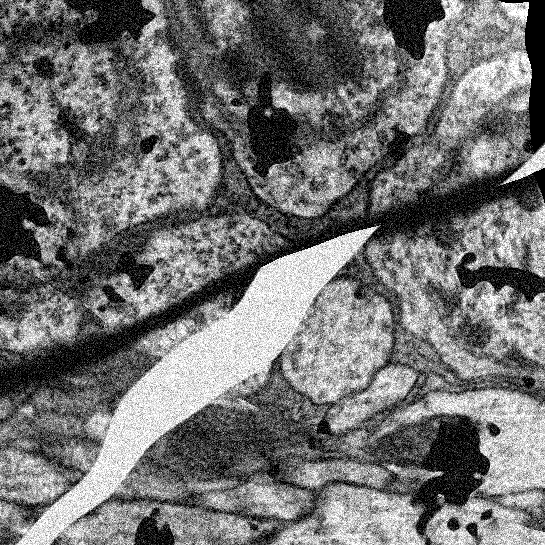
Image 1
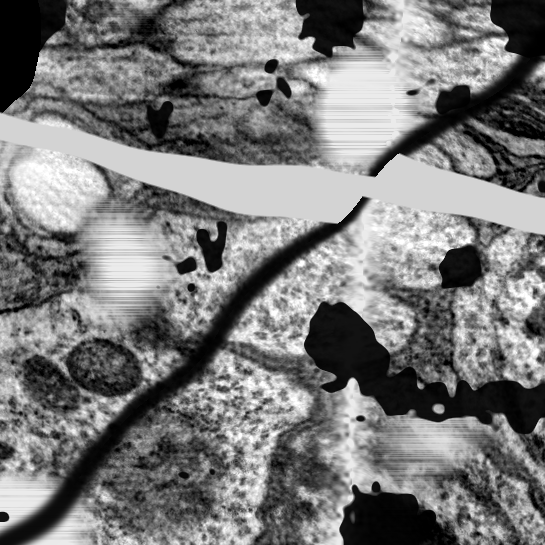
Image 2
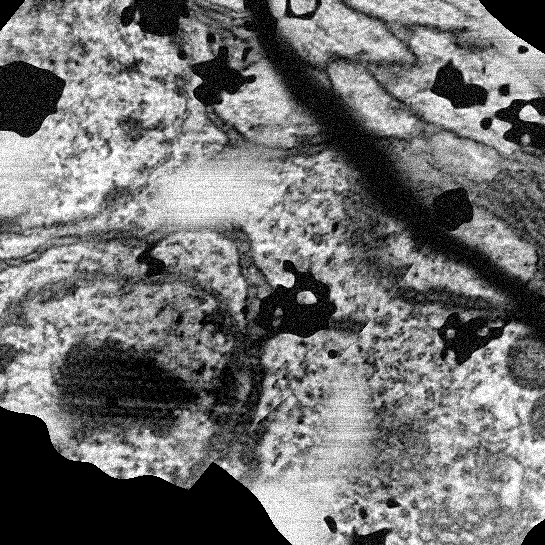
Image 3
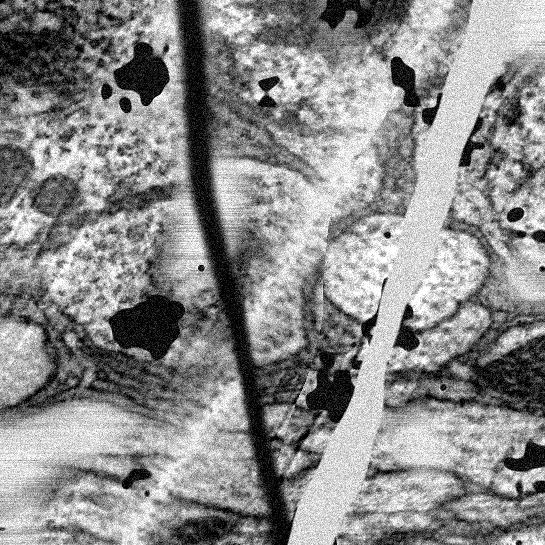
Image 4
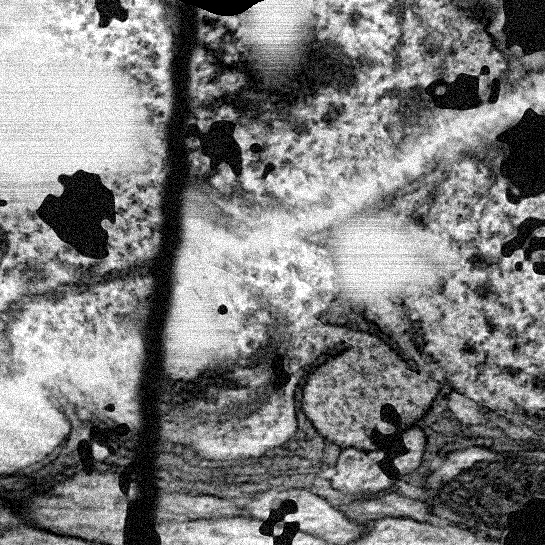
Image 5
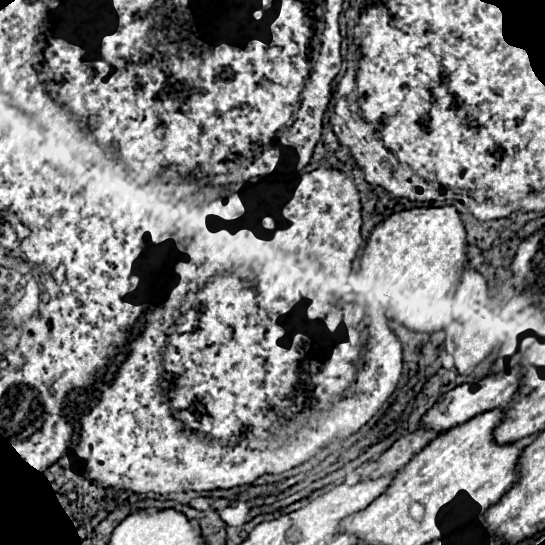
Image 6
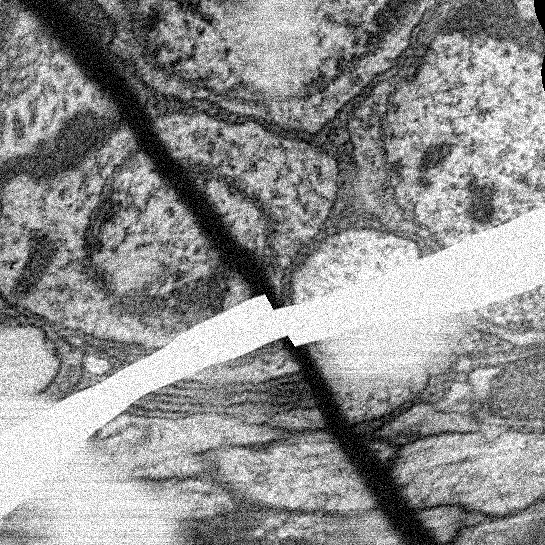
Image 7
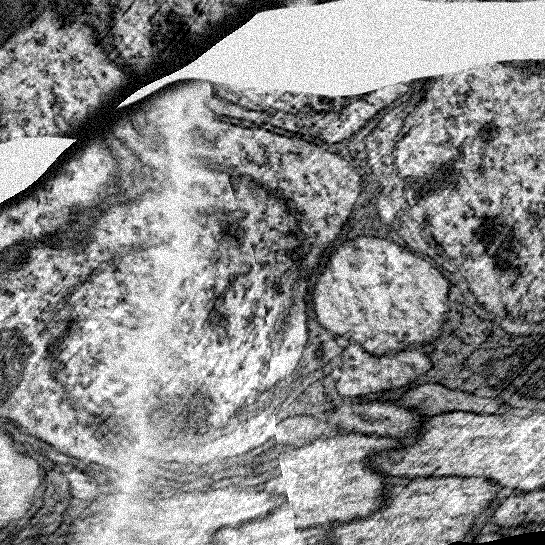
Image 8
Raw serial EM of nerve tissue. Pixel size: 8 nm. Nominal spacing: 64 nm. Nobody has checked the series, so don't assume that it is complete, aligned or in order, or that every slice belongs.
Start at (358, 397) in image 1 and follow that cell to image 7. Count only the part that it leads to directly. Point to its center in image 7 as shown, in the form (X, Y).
(364, 400)

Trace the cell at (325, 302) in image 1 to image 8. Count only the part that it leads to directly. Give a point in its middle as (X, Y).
(375, 294)

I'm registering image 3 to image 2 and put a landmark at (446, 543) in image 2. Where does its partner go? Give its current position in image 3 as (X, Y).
(80, 352)

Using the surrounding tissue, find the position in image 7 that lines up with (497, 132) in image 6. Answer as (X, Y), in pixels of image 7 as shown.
(491, 194)

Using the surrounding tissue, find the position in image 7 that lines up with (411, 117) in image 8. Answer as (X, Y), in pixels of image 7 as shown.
(400, 96)

